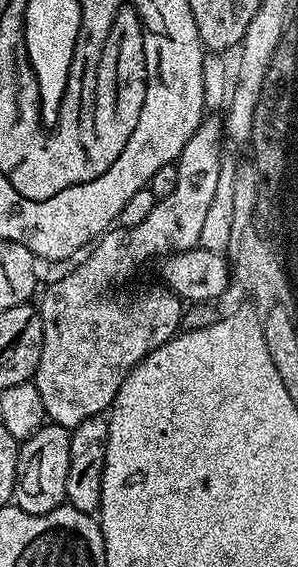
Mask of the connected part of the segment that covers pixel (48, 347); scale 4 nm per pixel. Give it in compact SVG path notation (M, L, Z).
M220 118L202 119L199 129L191 133L191 141L183 145L183 153L179 153L175 164L177 180L171 193L160 196L151 213L139 225L117 225L106 231L92 244L91 250L80 260L82 263L74 271L67 272L62 279L55 280L45 292L40 292L43 353L39 357L37 372L31 381L39 389L39 397L43 397L43 409L48 422L72 429L87 421L87 417L105 415L113 406L115 397L131 369L135 369L135 365L139 365L139 361L147 353L159 349L159 345L178 334L182 326L180 323L183 303L168 287L157 285L154 291L145 291L126 303L112 299L109 294L112 293L113 287L127 282L144 263L149 263L152 259L161 261L170 255L190 251L192 247L198 246L199 233L203 233L203 220L207 218L211 200L215 197L215 188L219 185L219 151L221 138L224 136L225 125Z

